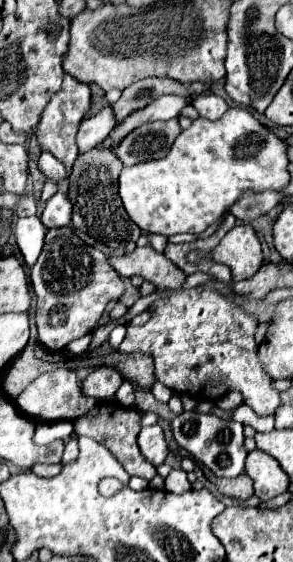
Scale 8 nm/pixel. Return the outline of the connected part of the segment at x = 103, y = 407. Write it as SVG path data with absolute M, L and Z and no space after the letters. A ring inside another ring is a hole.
M100 401L94 405L94 409L90 409L88 413L84 413L82 417L74 419L74 433L76 435L86 435L92 437L94 441L98 441L100 445L106 445L108 451L114 453L114 457L118 457L118 461L124 465L124 469L130 475L142 477L146 481L150 481L156 475L156 467L150 465L136 443L136 437L140 433L140 413L134 411L132 407L124 407L118 401Z

